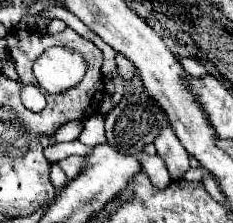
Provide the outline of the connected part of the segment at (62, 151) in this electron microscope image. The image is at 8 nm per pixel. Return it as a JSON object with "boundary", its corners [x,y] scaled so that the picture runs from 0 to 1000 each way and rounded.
{"boundary":[[[322,628],[309,637],[210,650],[189,668],[189,691],[210,726],[232,731],[305,695],[373,700],[391,677],[395,659],[378,659],[343,632]]]}

